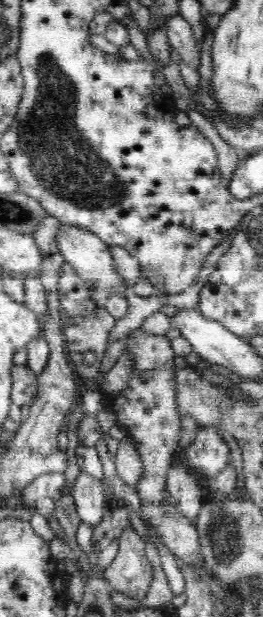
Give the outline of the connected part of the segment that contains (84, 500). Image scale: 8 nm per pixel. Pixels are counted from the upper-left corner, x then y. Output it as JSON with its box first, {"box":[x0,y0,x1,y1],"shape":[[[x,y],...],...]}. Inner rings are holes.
{"box":[71,471,108,527],"shape":[[[81,471],[74,481],[71,495],[82,523],[94,527],[103,520],[108,504],[104,499],[104,485],[101,480]]]}

